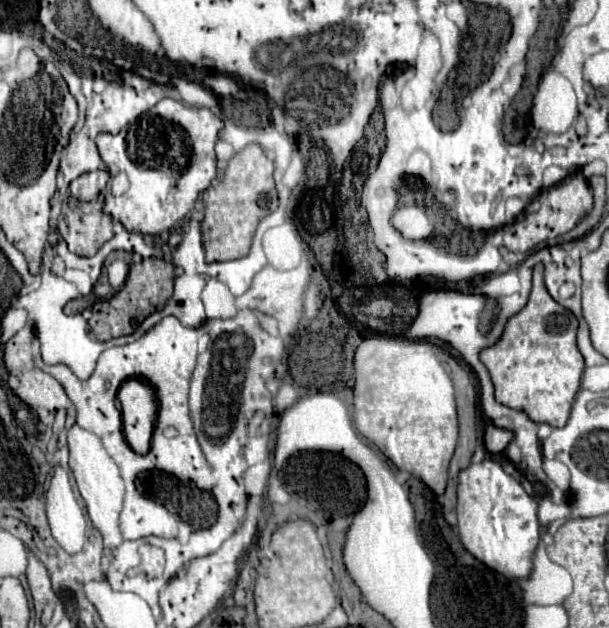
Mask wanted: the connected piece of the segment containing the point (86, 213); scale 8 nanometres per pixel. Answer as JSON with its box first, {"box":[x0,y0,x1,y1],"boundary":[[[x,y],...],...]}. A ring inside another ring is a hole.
{"box":[59,169,113,257],"boundary":[[[107,169],[83,173],[75,181],[75,189],[71,191],[71,197],[75,197],[79,201],[79,205],[69,207],[69,201],[63,203],[63,211],[61,211],[61,217],[59,217],[59,233],[67,241],[69,251],[73,251],[77,255],[91,257],[93,253],[97,253],[97,249],[105,241],[109,241],[113,237],[113,217],[103,213],[103,199],[101,199],[101,191],[105,189],[107,181],[109,181]]]}

